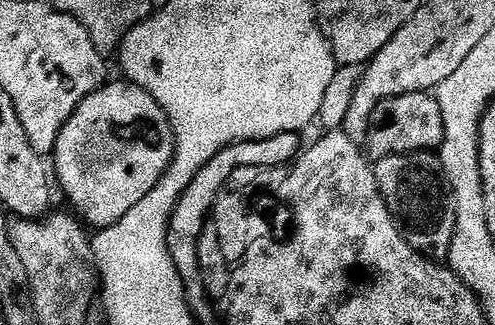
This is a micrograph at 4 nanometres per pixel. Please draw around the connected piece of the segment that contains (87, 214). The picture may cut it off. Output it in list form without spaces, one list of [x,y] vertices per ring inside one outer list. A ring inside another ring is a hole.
[[[127,80],[119,81],[109,81],[90,96],[86,96],[82,104],[78,104],[70,120],[66,120],[54,151],[55,181],[58,186],[60,181],[65,196],[72,201],[71,209],[89,227],[96,226],[97,231],[118,224],[118,220],[122,220],[122,216],[126,216],[126,212],[130,212],[130,208],[134,208],[138,200],[142,200],[153,190],[158,180],[162,180],[167,172],[176,151],[176,133],[172,131],[170,120],[158,100],[154,100],[154,96],[150,96],[150,92],[146,92],[141,86]]]

